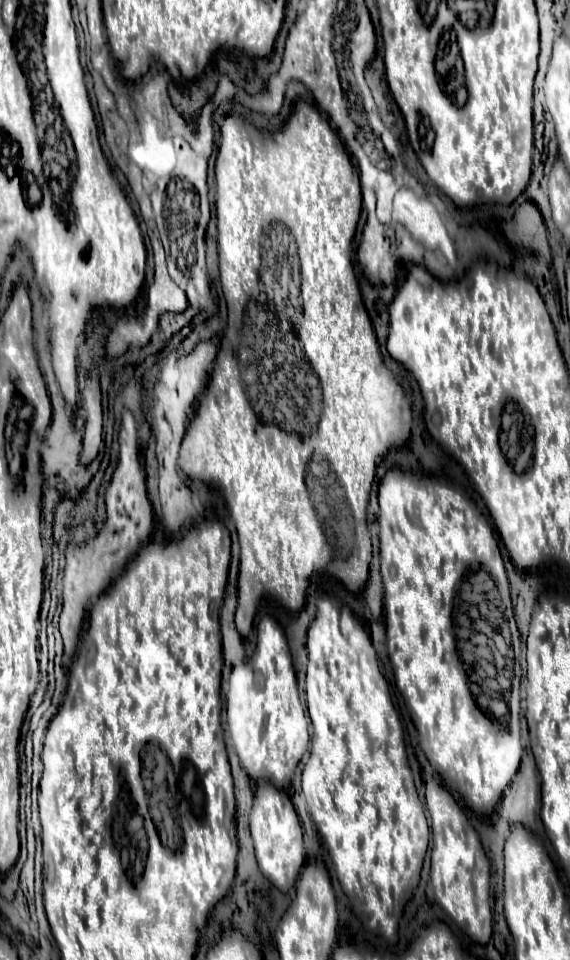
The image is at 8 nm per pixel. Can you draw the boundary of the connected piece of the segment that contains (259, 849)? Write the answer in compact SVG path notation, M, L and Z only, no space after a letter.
M258 783L256 795L254 795L254 805L250 811L250 831L252 831L252 841L254 841L254 851L256 851L256 861L258 861L260 873L278 891L288 893L294 887L296 877L306 859L300 821L290 803L290 797L270 783Z

